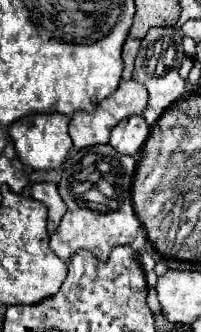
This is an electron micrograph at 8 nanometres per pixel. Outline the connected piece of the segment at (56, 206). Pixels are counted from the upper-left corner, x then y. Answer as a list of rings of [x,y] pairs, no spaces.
[[[37,182],[29,188],[29,194],[33,200],[39,200],[47,206],[47,210],[49,210],[47,230],[49,230],[49,234],[53,234],[61,222],[61,216],[65,214],[65,202],[61,200],[57,186],[51,182]]]

